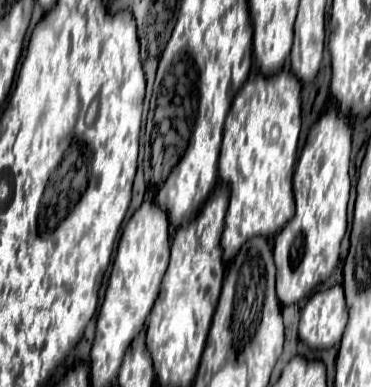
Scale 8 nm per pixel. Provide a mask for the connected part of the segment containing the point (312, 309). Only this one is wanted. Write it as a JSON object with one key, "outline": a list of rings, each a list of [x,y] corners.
{"outline":[[[342,285],[314,293],[302,309],[300,341],[310,349],[330,349],[340,343],[348,323]]]}

